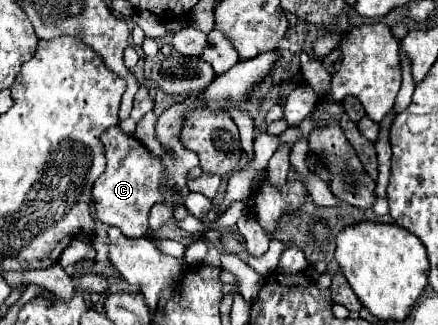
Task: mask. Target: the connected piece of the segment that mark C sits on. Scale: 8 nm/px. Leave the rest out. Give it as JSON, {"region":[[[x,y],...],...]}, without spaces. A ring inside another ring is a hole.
{"region":[[[119,126],[105,130],[103,146],[107,154],[107,168],[93,186],[93,204],[97,218],[109,226],[121,228],[127,238],[139,238],[147,232],[147,216],[153,204],[163,202],[159,198],[161,178],[165,178],[165,164],[153,156],[135,136],[125,134]]]}

